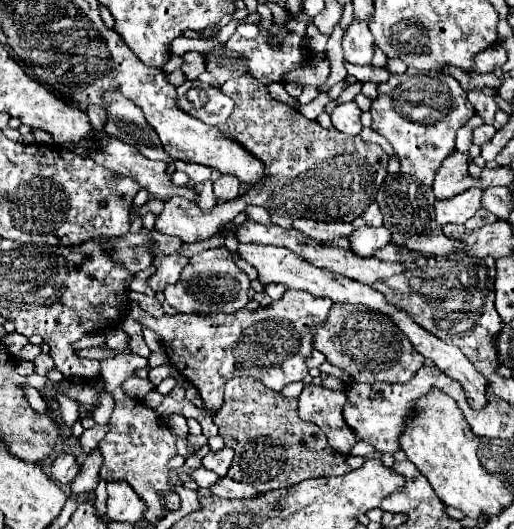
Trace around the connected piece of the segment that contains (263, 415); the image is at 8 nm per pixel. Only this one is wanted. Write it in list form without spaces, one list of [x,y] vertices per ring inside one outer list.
[[[236,377],[226,382],[224,406],[214,414],[214,424],[220,428],[220,436],[224,438],[226,446],[234,450],[234,462],[228,470],[228,476],[232,480],[252,484],[258,492],[288,488],[308,478],[342,476],[350,472],[346,458],[328,446],[326,434],[322,432],[322,428],[298,418],[298,398],[286,398],[280,392],[266,388],[258,379]]]

